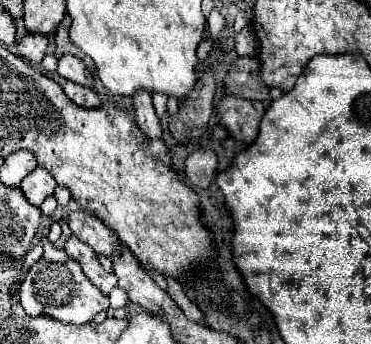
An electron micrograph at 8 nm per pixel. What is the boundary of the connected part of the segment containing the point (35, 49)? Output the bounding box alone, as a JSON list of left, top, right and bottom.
[17,33,47,63]

